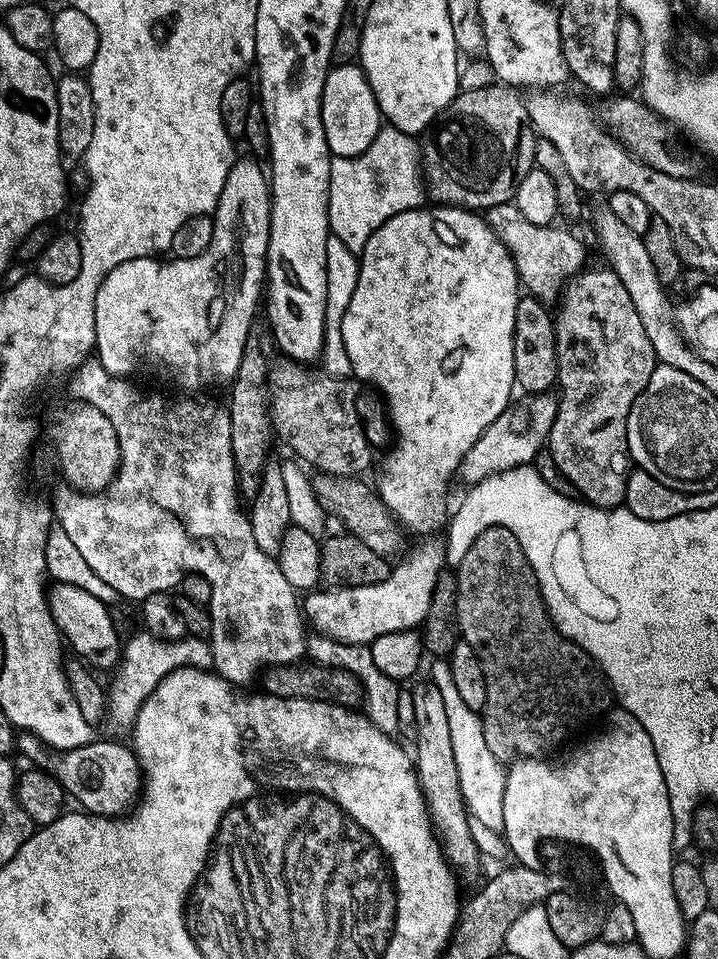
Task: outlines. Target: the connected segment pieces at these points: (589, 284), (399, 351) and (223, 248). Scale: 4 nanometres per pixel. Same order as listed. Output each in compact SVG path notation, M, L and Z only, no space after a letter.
M607 266L590 268L567 281L558 300L558 307L564 312L557 311L554 316L556 375L560 392L546 448L551 452L557 470L574 484L587 503L611 510L624 504L626 482L634 464L628 454L628 415L650 382L650 374L654 374L658 361L650 338L646 338L642 318L638 318L638 310L634 310L634 302L618 274Z
M421 206L406 210L402 214L394 214L394 218L374 230L370 242L366 242L358 259L358 286L354 286L350 306L346 306L346 314L342 318L342 342L346 342L346 354L350 354L351 375L365 385L373 384L384 395L384 400L388 403L388 416L392 419L393 430L396 431L396 445L384 460L384 469L380 472L380 481L377 482L375 491L380 501L390 509L401 525L406 526L409 533L432 532L440 527L443 529L446 524L444 495L448 492L448 483L452 476L454 480L459 473L462 458L466 458L470 446L474 446L474 442L478 442L490 422L494 422L494 418L498 418L498 414L508 408L514 396L512 388L514 392L517 387L514 370L514 314L518 310L522 295L520 276L516 273L514 258L508 248L479 211L447 206Z
M252 158L237 159L232 165L230 174L226 174L226 186L222 186L222 194L216 203L216 210L212 225L214 226L214 234L210 238L210 246L206 246L206 250L202 250L202 254L198 254L194 258L153 258L151 256L143 256L142 258L134 258L130 262L122 262L122 266L114 266L114 270L110 270L110 274L106 274L106 278L102 282L102 286L98 286L98 298L94 306L94 326L96 327L96 347L94 349L95 359L100 361L102 367L112 376L121 378L131 377L132 371L139 364L144 364L148 360L148 356L152 360L157 360L166 371L172 375L172 380L180 388L189 388L189 393L196 394L199 388L208 388L211 384L231 385L235 376L238 374L239 362L242 361L243 347L246 346L247 331L250 330L252 321L257 319L258 312L256 307L262 304L262 289L266 284L266 261L268 258L268 235L270 234L270 222L272 221L272 193L270 191L270 180L260 169L259 161Z

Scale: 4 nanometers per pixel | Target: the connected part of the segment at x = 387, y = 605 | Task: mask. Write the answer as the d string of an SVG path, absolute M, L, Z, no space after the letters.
M432 540L424 542L420 548L414 551L408 558L403 557L393 571L392 569L385 575L383 580L374 584L357 584L347 586L336 586L332 590L312 590L309 591L302 600L302 612L307 621L317 629L317 633L328 638L333 638L339 642L348 644L372 643L382 634L403 632L419 627L429 612L429 604L433 598L433 592L437 586L437 579L444 571L446 558L443 543Z

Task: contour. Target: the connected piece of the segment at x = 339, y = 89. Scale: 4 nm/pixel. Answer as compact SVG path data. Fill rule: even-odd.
M344 62L329 69L323 86L320 113L327 146L333 156L360 156L369 148L382 127L377 99L374 98L363 68L354 62Z

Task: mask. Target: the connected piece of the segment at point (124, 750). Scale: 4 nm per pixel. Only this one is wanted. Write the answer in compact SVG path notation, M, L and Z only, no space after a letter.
M93 739L90 744L83 744L80 748L72 748L68 752L60 752L60 761L54 770L55 779L69 797L77 800L79 807L85 813L96 818L116 818L127 813L137 803L142 792L142 765L136 759L136 753L127 743L115 744L112 740Z

